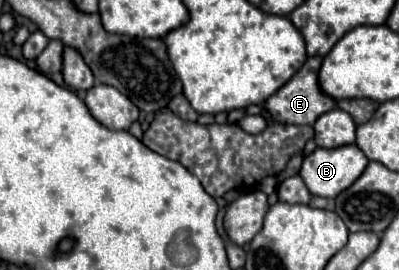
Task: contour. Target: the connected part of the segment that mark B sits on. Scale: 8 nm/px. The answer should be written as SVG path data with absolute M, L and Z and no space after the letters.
M352 143L334 149L314 149L304 157L300 177L318 197L336 197L348 189L366 169L366 155Z

